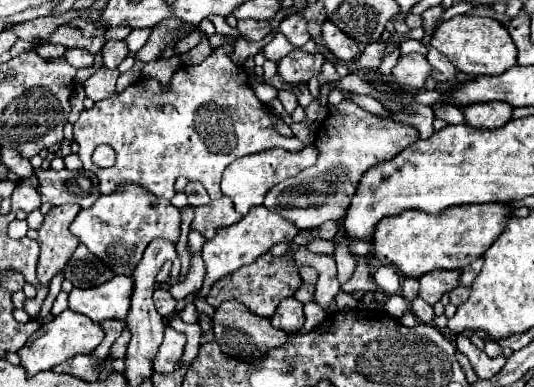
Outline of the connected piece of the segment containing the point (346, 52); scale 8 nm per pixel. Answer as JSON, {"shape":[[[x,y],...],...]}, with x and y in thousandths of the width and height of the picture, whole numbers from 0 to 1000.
{"shape":[[[609,52],[609,62],[605,62],[605,109],[609,109],[612,129],[639,160],[657,160],[672,140],[672,119],[665,114],[665,103],[657,103],[650,88],[642,88],[616,52]]]}

